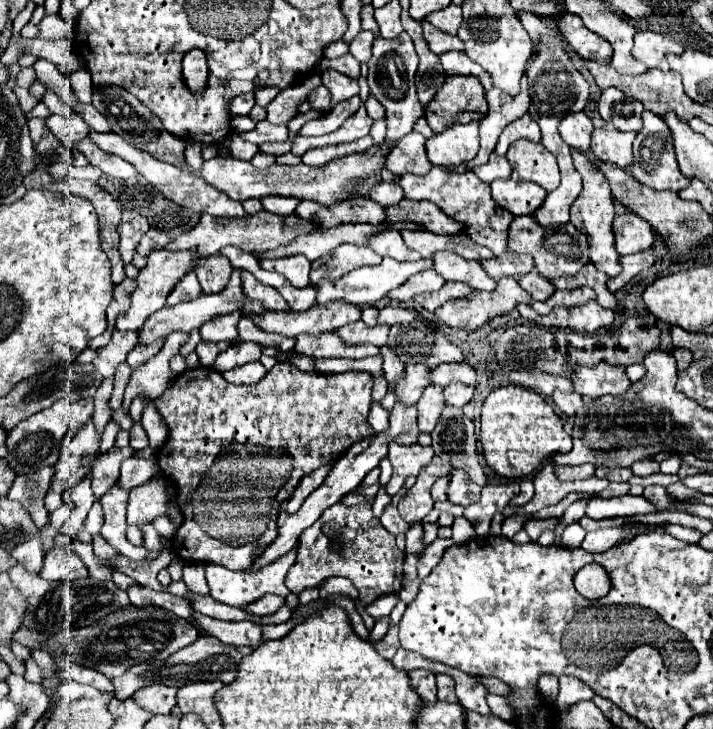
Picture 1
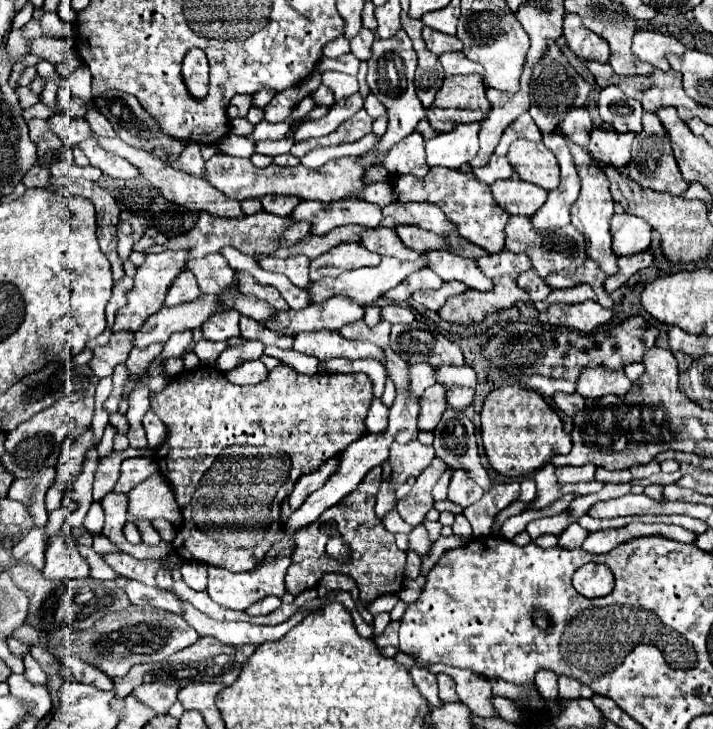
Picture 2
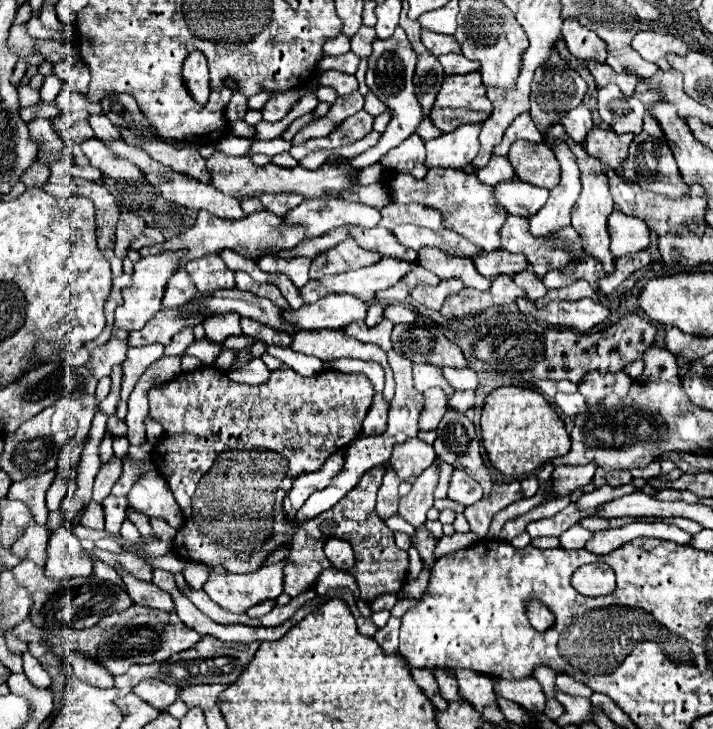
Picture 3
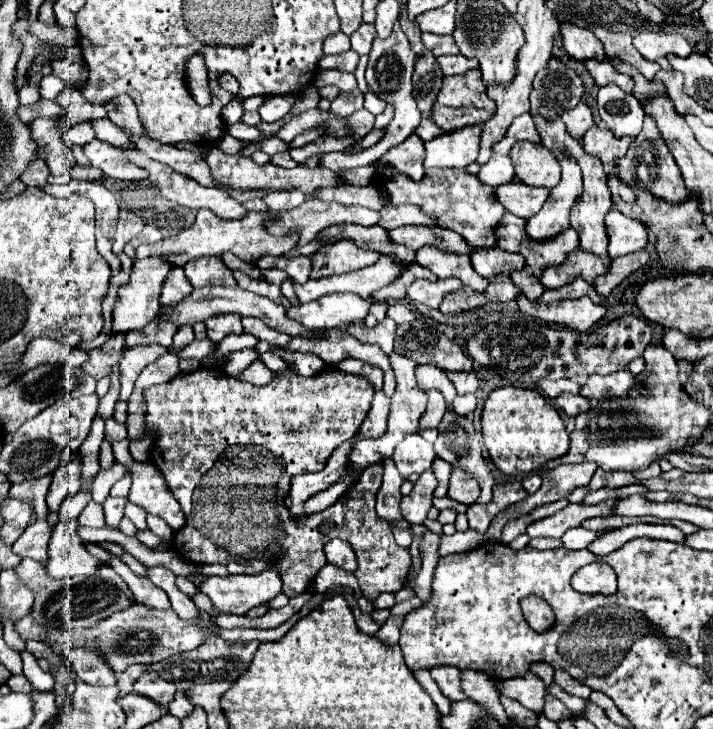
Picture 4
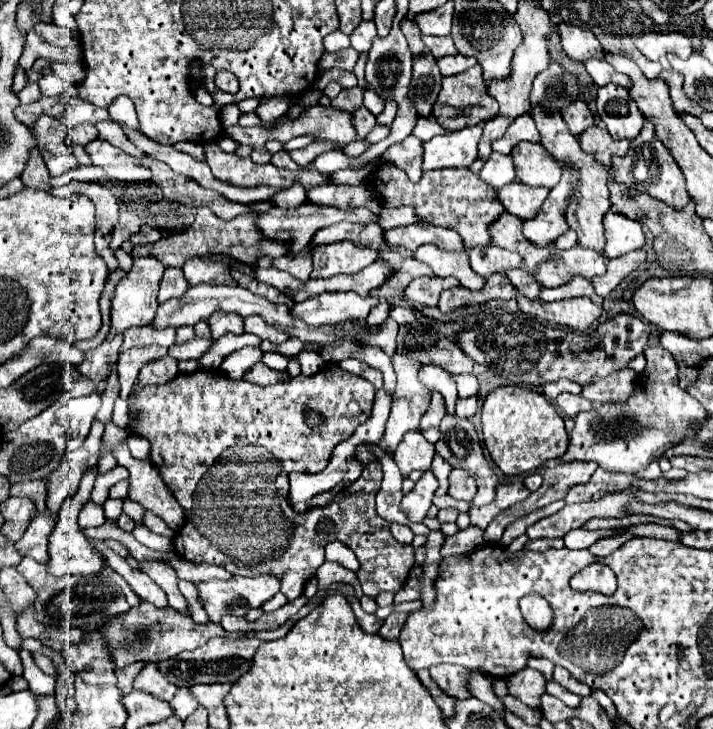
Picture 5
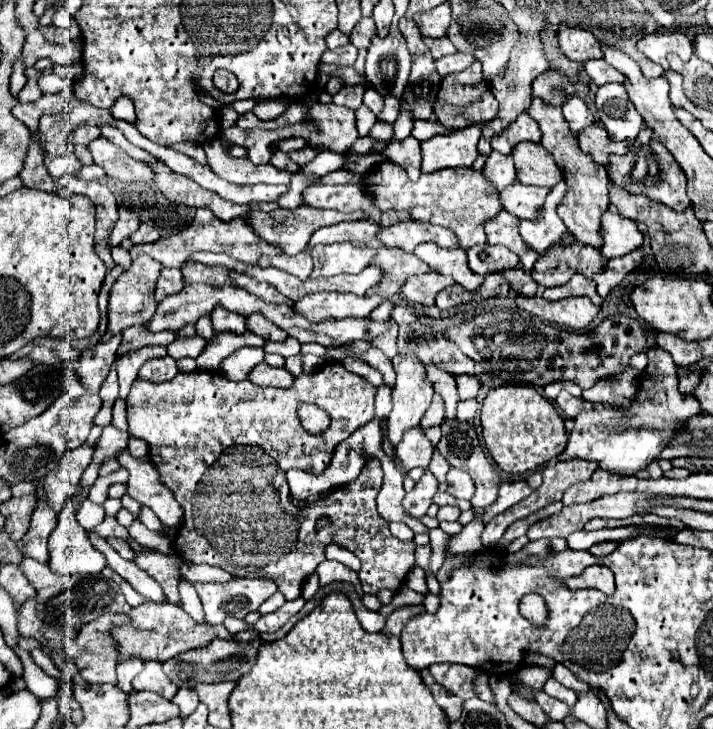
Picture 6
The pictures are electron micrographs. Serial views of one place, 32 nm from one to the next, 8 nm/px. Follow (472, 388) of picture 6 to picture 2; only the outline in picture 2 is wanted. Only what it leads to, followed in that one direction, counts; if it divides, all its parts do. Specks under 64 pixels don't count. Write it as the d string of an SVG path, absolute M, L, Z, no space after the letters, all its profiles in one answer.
M466 364L464 366L440 366L438 380L442 380L446 386L476 388L476 372Z

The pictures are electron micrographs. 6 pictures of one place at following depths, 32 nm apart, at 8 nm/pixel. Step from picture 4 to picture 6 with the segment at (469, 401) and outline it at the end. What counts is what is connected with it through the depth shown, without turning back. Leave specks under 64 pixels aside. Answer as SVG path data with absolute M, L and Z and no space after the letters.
M460 400L458 402L458 420L462 422L472 422L478 410L478 402L476 400Z

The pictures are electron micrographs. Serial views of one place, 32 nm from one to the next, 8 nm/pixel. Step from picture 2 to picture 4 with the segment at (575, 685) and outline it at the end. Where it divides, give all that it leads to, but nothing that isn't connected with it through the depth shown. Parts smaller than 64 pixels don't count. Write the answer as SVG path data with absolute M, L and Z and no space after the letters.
M558 668L558 670L554 672L554 682L556 682L558 686L562 686L566 692L570 692L570 694L574 694L574 696L580 696L580 698L588 698L590 692L592 692L586 684L574 680L574 678L572 678L570 674L566 674L562 668Z

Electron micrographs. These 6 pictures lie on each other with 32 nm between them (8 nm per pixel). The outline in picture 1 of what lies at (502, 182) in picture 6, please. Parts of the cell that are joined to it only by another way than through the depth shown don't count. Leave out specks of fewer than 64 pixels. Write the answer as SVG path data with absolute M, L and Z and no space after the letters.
M492 154L490 160L484 166L476 166L472 168L472 172L486 184L492 184L498 178L510 178L512 174L512 166L508 164L508 160L504 156Z

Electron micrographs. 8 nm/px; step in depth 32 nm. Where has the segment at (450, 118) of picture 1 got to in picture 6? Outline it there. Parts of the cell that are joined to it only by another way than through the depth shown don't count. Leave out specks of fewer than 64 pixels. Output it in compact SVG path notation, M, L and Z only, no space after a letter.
M478 60L474 64L470 64L470 68L442 78L438 98L434 104L434 114L440 124L454 128L454 130L466 128L466 126L478 124L478 122L490 122L498 114L498 100L492 94L490 82L482 76L482 68L480 68Z

